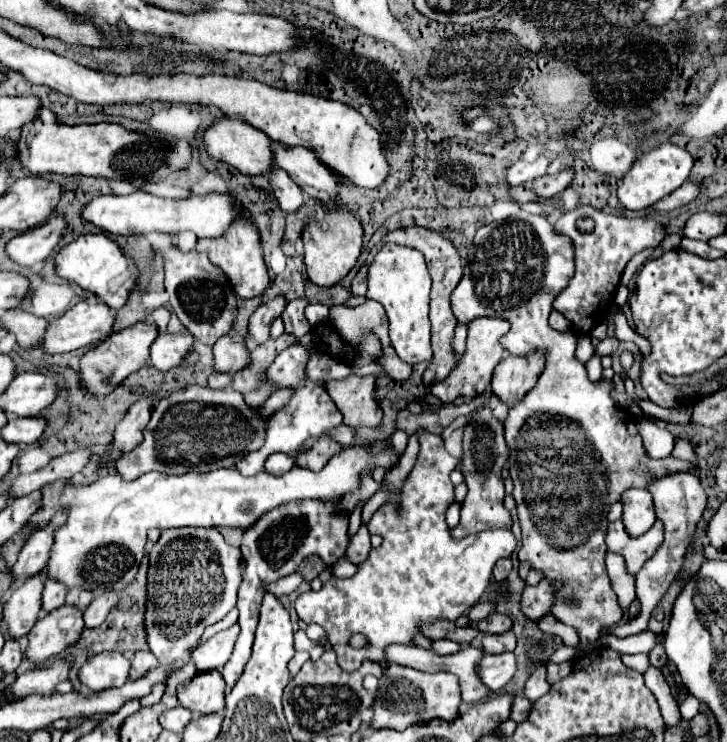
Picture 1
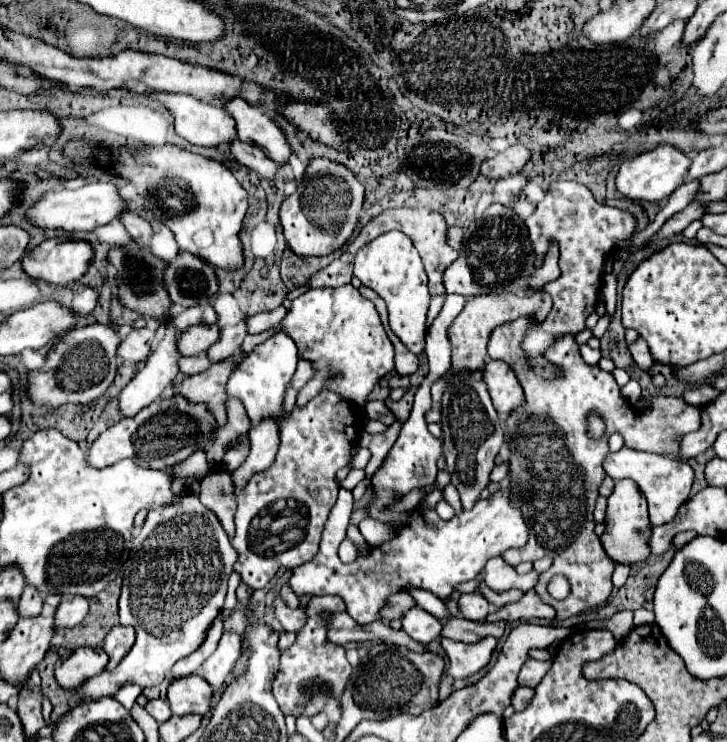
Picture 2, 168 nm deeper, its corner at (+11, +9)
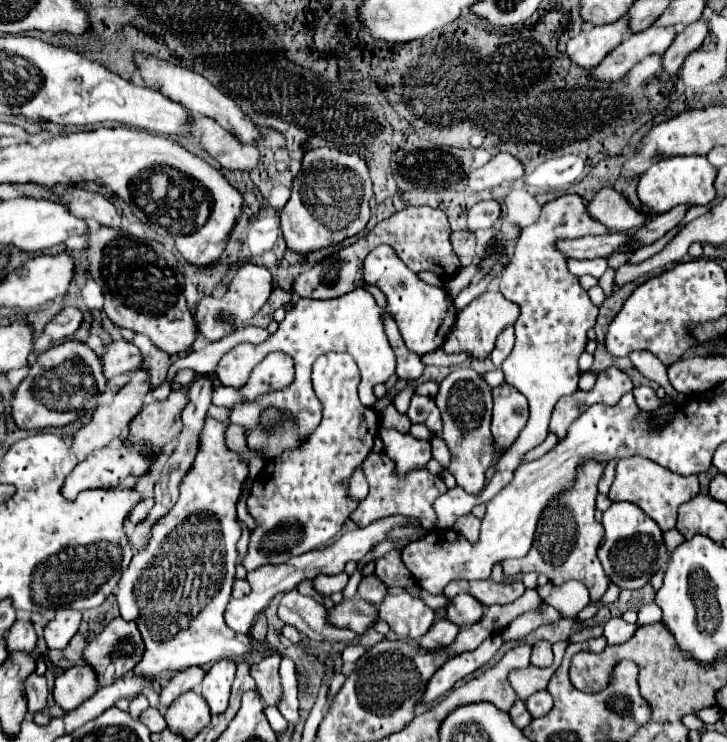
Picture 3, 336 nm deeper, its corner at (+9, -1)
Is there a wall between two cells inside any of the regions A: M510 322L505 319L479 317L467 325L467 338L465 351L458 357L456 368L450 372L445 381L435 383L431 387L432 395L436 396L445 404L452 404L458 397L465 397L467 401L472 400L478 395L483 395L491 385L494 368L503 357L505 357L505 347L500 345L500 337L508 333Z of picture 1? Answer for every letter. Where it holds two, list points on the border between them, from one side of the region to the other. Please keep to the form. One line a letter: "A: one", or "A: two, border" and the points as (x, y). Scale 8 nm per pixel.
A: one

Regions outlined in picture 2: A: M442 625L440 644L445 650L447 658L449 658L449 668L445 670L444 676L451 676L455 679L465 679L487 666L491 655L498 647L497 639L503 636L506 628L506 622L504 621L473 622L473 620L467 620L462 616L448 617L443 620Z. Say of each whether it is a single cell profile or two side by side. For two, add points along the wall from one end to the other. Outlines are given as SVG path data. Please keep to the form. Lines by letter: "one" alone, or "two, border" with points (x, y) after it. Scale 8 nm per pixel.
A: two, border (442, 639), (449, 638), (475, 642), (486, 635), (492, 635), (496, 639)

